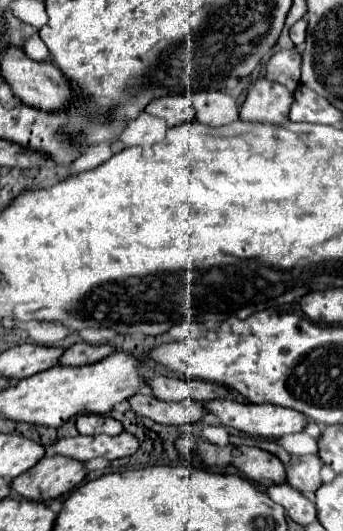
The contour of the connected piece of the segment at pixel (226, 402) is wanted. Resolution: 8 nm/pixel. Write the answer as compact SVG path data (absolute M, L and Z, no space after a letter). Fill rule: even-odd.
M213 399L209 403L203 403L207 413L215 415L221 425L233 427L237 431L243 431L247 435L261 435L261 437L283 437L289 433L303 431L307 417L299 415L297 411L291 411L287 407L263 403L237 403L231 399Z

